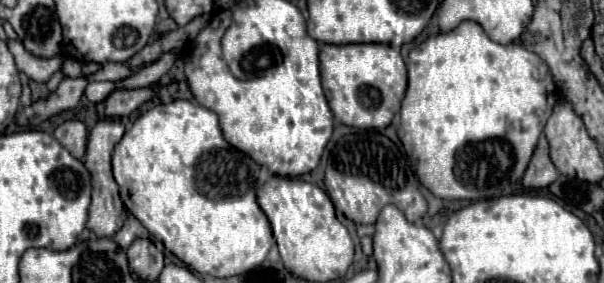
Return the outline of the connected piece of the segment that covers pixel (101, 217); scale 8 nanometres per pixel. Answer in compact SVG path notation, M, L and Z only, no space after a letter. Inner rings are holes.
M99 121L91 129L91 137L87 143L87 155L85 155L85 167L91 171L91 183L93 183L93 201L89 207L87 217L87 229L95 233L97 237L113 237L123 224L126 217L125 206L119 196L118 185L111 173L111 155L115 145L123 137L123 123L121 121Z

